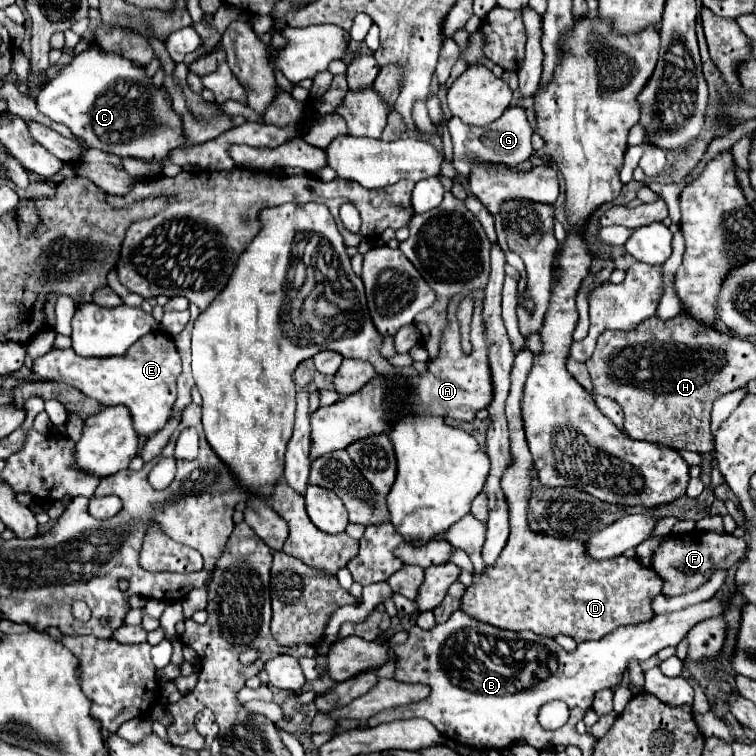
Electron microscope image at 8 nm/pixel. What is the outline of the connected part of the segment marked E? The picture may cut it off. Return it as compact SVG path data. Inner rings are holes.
M152 332L150 336L138 340L138 344L134 344L126 356L80 358L72 348L68 348L50 350L46 356L34 360L34 374L46 380L70 384L102 406L126 406L132 416L136 434L146 438L160 432L172 416L172 406L176 402L176 378L180 370L182 366L178 350L172 338L162 332Z

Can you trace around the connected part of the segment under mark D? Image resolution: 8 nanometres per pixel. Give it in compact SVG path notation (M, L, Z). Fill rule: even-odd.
M522 348L516 354L514 368L512 368L512 388L506 400L506 418L508 418L508 430L510 430L510 452L514 458L514 464L504 472L502 490L508 500L510 508L510 538L494 566L486 566L482 574L474 574L474 582L466 588L462 596L462 610L482 622L506 628L506 630L532 630L542 636L554 638L556 634L572 636L576 642L586 640L600 640L602 636L610 634L614 628L628 626L628 624L640 624L650 620L654 616L650 608L650 600L662 592L662 580L656 576L652 568L644 568L638 560L616 556L610 560L590 560L584 554L580 540L558 540L546 534L536 534L528 526L528 494L532 484L532 456L526 444L524 436L524 424L520 414L520 400L522 400L522 388L526 382L526 376L532 368L534 354L528 348Z

